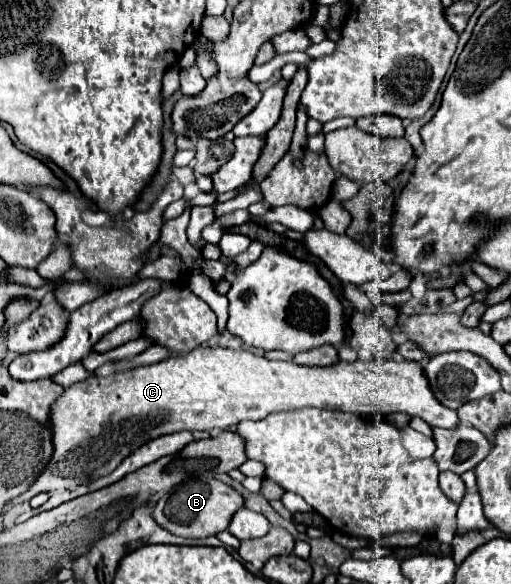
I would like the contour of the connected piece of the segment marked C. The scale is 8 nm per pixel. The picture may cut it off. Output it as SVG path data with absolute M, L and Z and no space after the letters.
M201 347L193 349L185 355L175 355L155 365L145 365L127 371L115 371L109 377L91 375L85 381L73 383L65 393L55 401L51 423L53 423L53 461L47 465L43 475L35 481L29 493L23 493L19 501L29 501L33 495L41 491L57 491L67 485L89 483L91 479L107 477L121 465L125 457L129 457L135 449L145 445L145 441L153 441L153 437L177 433L177 431L209 431L213 427L219 429L235 429L235 425L243 419L261 419L273 411L301 409L301 407L319 407L319 409L335 409L349 413L407 413L411 417L421 417L433 427L453 429L459 423L455 409L445 409L439 405L437 397L429 389L429 379L423 373L423 365L419 361L407 359L371 359L371 361L339 361L331 367L307 367L297 365L293 361L269 361L265 357L253 355L251 351L233 351L223 347Z

